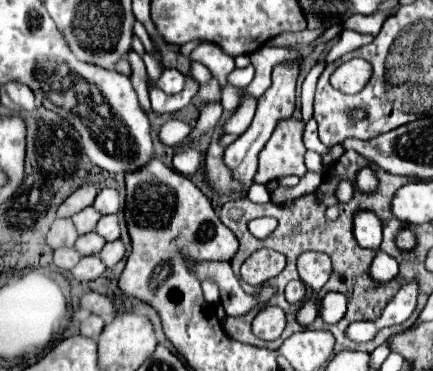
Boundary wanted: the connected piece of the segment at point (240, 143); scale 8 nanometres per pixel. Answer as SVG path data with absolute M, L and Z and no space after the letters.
M276 65L272 71L272 85L270 89L258 99L258 109L254 115L252 125L248 127L248 131L244 135L240 135L232 145L228 145L224 161L226 165L232 169L234 177L242 183L246 183L248 187L252 185L252 177L256 173L256 165L258 165L258 153L262 151L262 147L266 145L266 141L270 139L276 123L280 119L288 119L294 113L296 107L296 77L298 77L298 67L288 67L288 65Z

